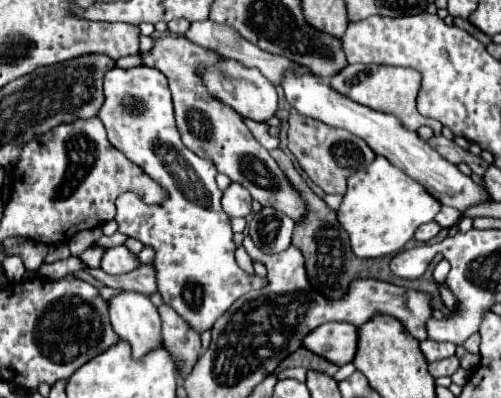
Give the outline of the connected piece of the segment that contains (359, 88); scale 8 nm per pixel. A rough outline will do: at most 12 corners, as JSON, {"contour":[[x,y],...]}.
{"contour":[[346,65],[330,87],[416,131],[442,123],[416,111],[420,73]]}

